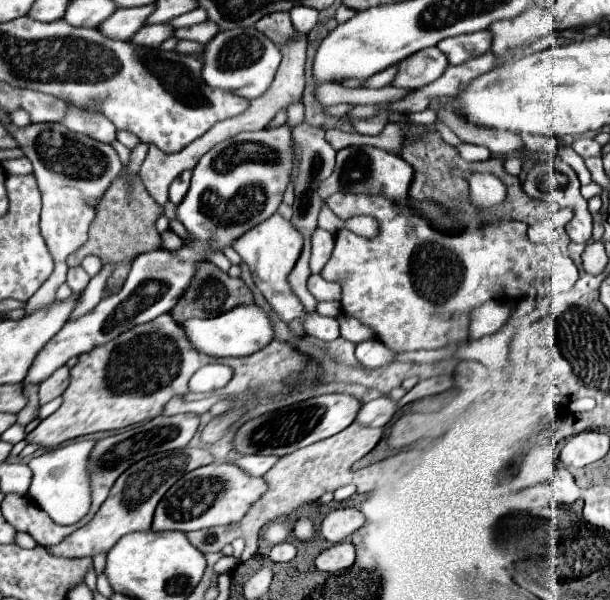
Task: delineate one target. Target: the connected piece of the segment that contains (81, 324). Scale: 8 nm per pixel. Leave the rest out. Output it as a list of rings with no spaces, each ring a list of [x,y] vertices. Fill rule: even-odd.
[[[286,123],[276,129],[240,133],[212,147],[194,167],[192,185],[176,209],[176,219],[186,227],[190,239],[176,251],[148,251],[138,255],[124,287],[116,295],[104,297],[90,313],[68,321],[64,329],[46,345],[46,349],[38,353],[24,379],[24,385],[42,383],[70,357],[88,353],[90,349],[108,343],[134,325],[142,325],[158,315],[170,313],[168,309],[172,309],[180,301],[182,293],[186,293],[190,287],[198,263],[204,263],[210,259],[210,255],[230,247],[246,231],[276,213],[290,181],[292,167],[292,139]]]

